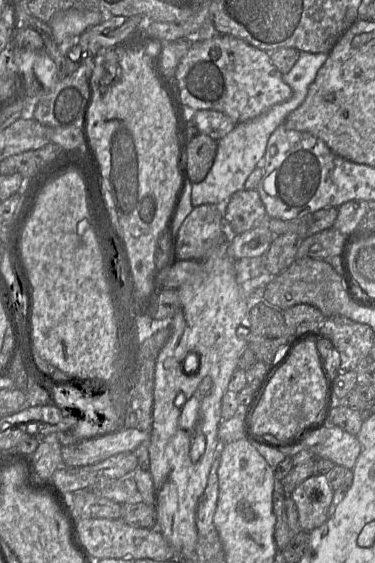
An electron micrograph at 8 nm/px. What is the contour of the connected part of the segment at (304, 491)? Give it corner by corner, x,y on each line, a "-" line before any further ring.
316,473
291,493
298,513
300,530
311,532
328,519
328,509
333,499
333,490
323,474

